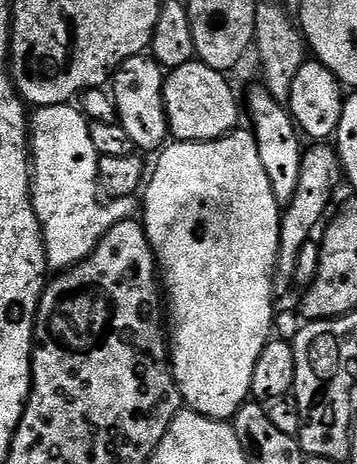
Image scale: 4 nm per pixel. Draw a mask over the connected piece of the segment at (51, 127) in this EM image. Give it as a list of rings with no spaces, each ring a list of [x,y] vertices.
[[[59,103],[58,105],[50,105],[49,107],[38,107],[31,112],[30,166],[32,168],[32,204],[34,205],[34,213],[40,222],[40,228],[42,229],[42,237],[44,238],[44,256],[48,259],[48,267],[51,268],[51,270],[54,269],[53,272],[59,273],[61,271],[67,271],[68,268],[75,267],[77,263],[81,263],[83,259],[86,259],[91,255],[92,250],[100,244],[102,237],[110,228],[114,225],[118,225],[124,219],[133,218],[133,216],[137,214],[138,203],[135,198],[108,199],[107,201],[102,198],[100,189],[100,155],[94,149],[94,141],[90,141],[90,121],[85,117],[84,112],[80,110],[79,106]]]

